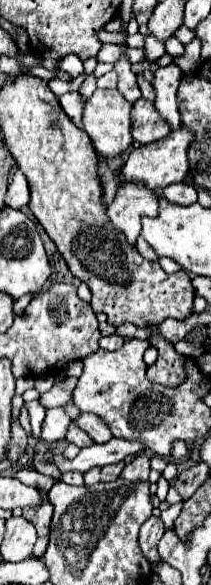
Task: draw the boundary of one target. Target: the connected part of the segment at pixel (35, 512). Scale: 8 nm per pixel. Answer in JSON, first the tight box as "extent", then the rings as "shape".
{"extent":[23,494,51,558],"shape":[[[43,494],[43,504],[41,506],[29,506],[23,508],[23,518],[29,520],[35,530],[37,530],[37,542],[33,548],[33,558],[43,558],[45,550],[47,550],[47,542],[49,542],[49,522],[51,522],[51,504],[47,500],[47,494]]]}

